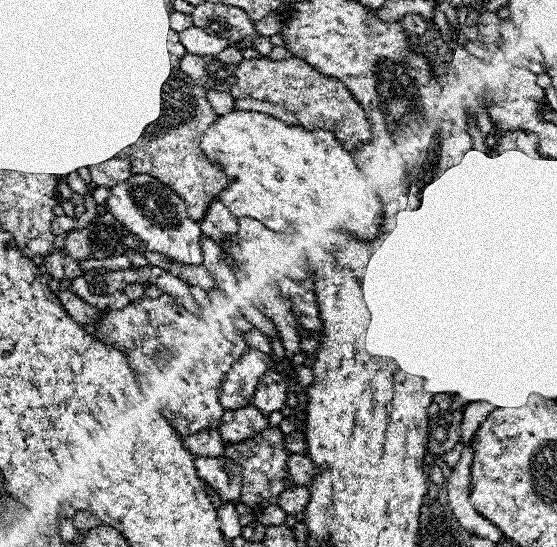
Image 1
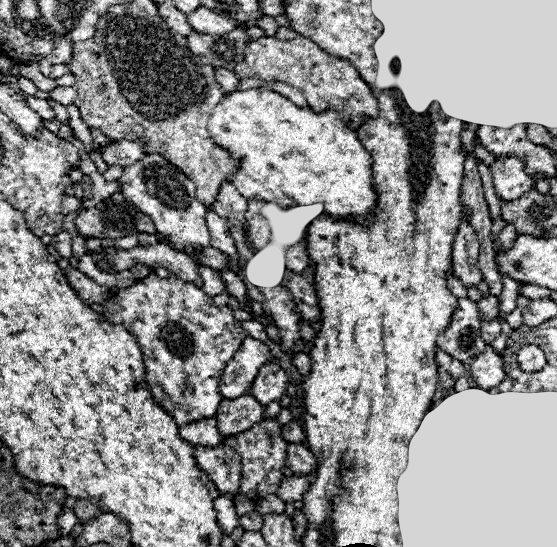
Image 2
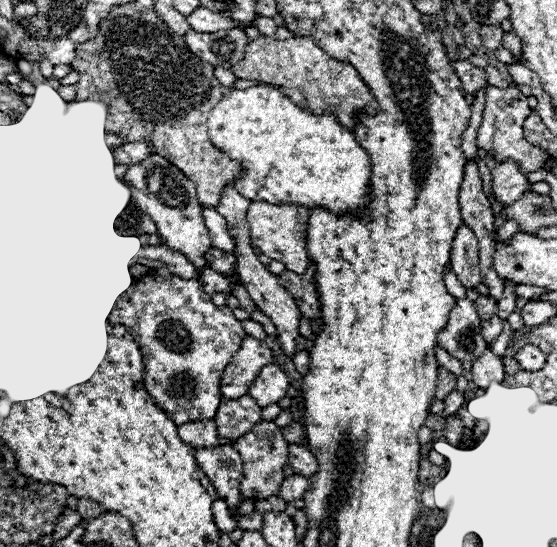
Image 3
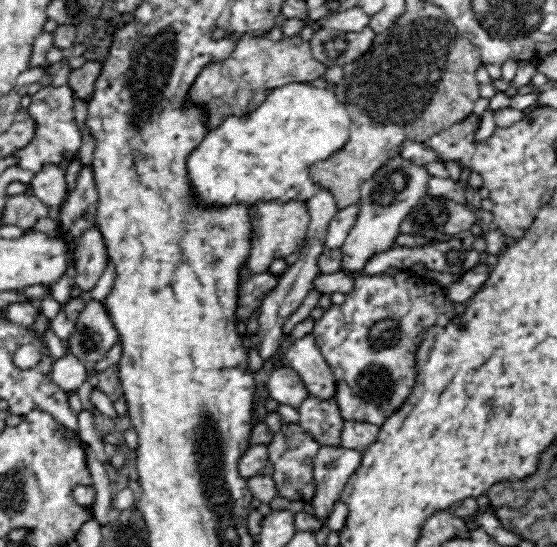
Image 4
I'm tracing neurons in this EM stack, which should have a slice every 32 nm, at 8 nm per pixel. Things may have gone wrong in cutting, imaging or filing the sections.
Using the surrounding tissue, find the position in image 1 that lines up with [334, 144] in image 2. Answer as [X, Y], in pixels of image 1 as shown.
[326, 165]

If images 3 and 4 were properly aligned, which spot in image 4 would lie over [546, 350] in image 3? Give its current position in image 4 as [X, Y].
[10, 350]

